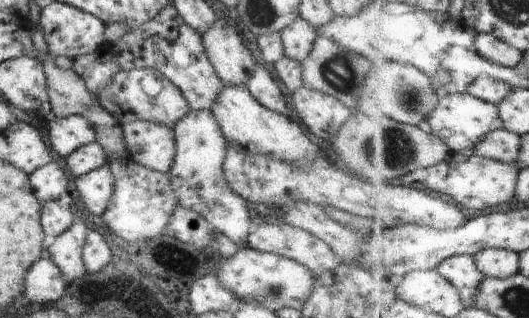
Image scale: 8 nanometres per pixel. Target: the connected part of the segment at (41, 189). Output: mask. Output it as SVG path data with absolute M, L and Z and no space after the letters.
M56 162L37 169L29 175L29 182L34 197L42 204L58 200L67 191L68 177Z

